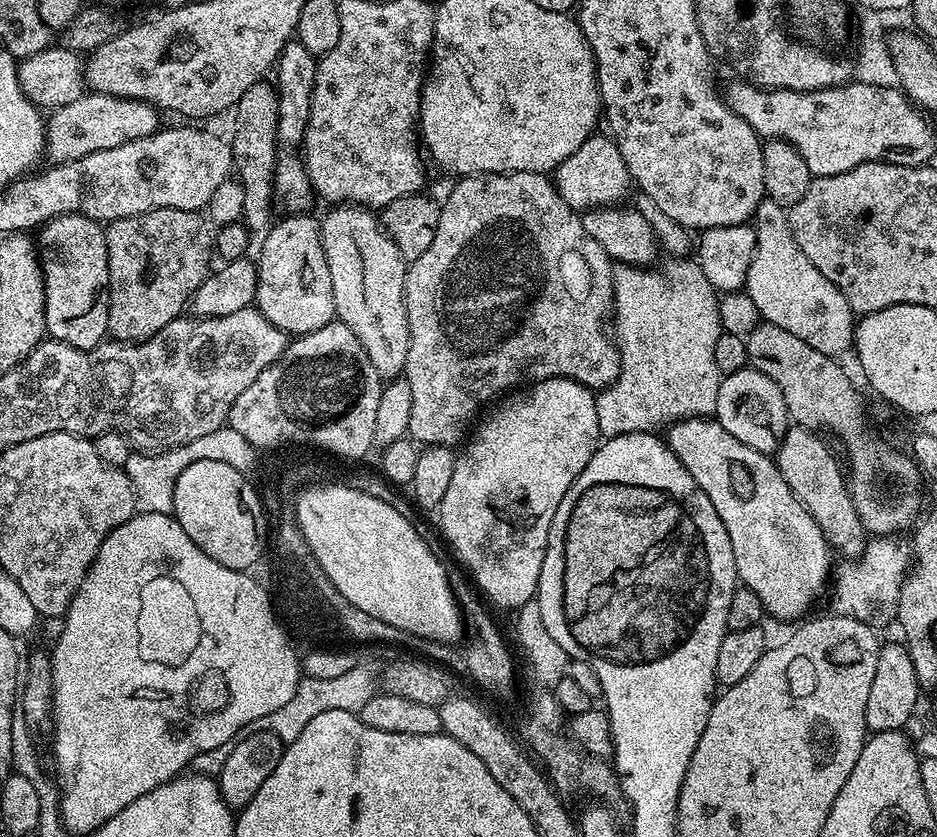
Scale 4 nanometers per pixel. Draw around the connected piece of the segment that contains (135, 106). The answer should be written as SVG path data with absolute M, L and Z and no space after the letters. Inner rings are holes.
M89 91L74 102L55 109L47 117L44 151L52 164L64 164L67 160L77 160L98 150L122 146L122 142L146 138L161 127L160 116L161 113L144 100L118 98L110 94Z

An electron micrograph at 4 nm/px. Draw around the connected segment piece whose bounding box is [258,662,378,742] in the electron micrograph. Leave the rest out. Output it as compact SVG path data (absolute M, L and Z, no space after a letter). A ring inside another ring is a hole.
M358 662L353 668L346 670L346 674L341 674L339 678L304 676L294 698L290 698L290 702L286 702L286 706L274 710L274 714L259 720L258 724L261 729L268 729L282 741L287 742L298 738L298 734L302 734L302 730L306 730L307 724L316 715L323 714L326 710L346 710L358 714L362 710L362 706L366 706L366 702L370 702L370 698L375 696L377 691L378 672L364 662Z

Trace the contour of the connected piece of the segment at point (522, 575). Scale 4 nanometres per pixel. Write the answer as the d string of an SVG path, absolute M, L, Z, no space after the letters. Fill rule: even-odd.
M538 380L505 395L501 400L504 401L484 421L481 419L475 425L476 433L475 428L471 433L472 444L465 443L459 449L454 474L446 490L446 498L442 498L440 503L438 515L440 528L449 546L469 568L467 571L475 587L498 607L519 610L535 597L558 502L562 502L566 490L570 490L578 474L586 470L586 462L590 462L600 447L602 437L598 430L596 392L577 380Z

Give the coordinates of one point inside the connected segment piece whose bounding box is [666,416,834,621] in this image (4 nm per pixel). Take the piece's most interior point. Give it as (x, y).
(780, 552)

